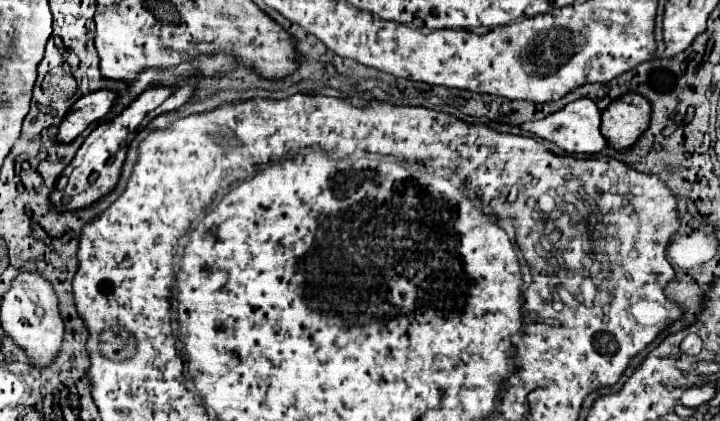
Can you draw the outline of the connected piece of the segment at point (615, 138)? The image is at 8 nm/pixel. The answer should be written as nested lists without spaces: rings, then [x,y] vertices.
[[[624,94],[602,112],[602,134],[614,150],[628,150],[650,124],[650,102],[640,94]]]

